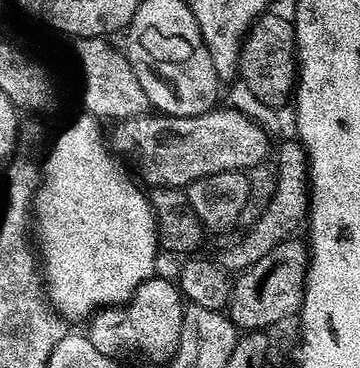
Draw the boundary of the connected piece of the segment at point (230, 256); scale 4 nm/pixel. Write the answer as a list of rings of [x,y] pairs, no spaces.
[[[299,141],[284,142],[274,154],[274,165],[276,167],[276,187],[274,196],[270,196],[270,204],[266,204],[264,213],[258,216],[258,220],[251,223],[247,228],[248,234],[240,238],[221,257],[218,262],[229,272],[243,272],[249,270],[254,263],[262,260],[278,244],[289,241],[296,229],[305,225],[308,216],[308,203],[310,201],[310,183],[308,180],[308,163],[303,146]]]

